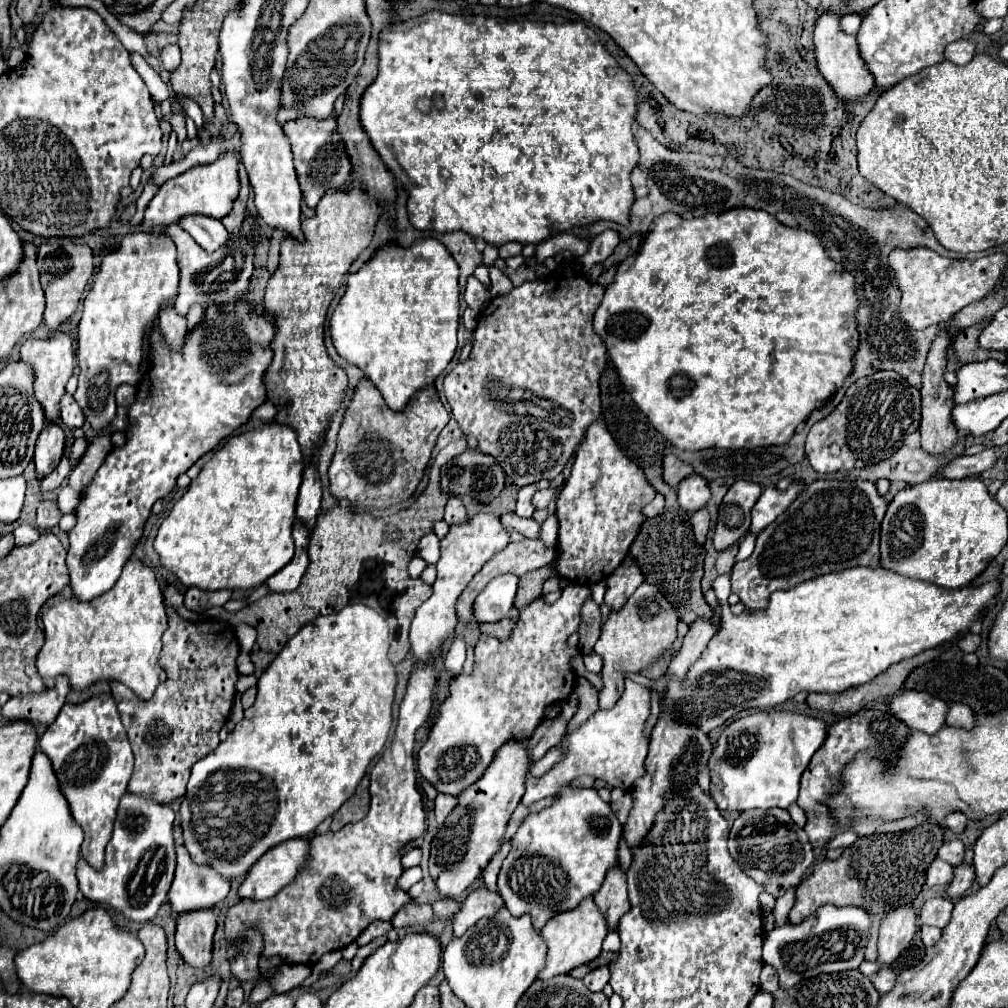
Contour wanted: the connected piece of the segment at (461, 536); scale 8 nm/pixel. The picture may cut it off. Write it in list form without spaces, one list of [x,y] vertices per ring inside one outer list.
[[[477,512],[461,524],[451,524],[447,536],[441,540],[441,558],[437,562],[437,580],[433,584],[433,594],[421,604],[417,616],[411,624],[411,650],[417,662],[441,662],[441,650],[445,640],[453,634],[457,616],[455,602],[471,578],[483,568],[483,564],[509,544],[509,534],[503,528],[497,514]]]

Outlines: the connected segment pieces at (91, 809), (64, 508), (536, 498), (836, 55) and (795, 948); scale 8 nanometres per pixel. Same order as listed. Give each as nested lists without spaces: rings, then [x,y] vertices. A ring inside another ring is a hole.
[[[99,694],[81,704],[65,704],[57,720],[47,726],[39,746],[53,762],[61,790],[69,800],[71,814],[77,824],[83,826],[85,842],[81,846],[81,856],[93,868],[101,868],[105,846],[113,832],[115,812],[121,794],[127,792],[127,782],[133,772],[131,746],[113,696]]]
[[[61,492],[57,502],[59,502],[59,508],[63,514],[69,514],[69,512],[73,514],[77,504],[79,504],[79,494],[77,492]]]
[[[551,486],[551,488],[547,488],[547,490],[537,490],[535,494],[533,494],[533,506],[537,508],[537,510],[541,510],[541,508],[547,508],[547,504],[553,500],[553,496],[555,496],[555,486]]]
[[[825,10],[819,16],[815,24],[815,52],[817,52],[817,62],[823,78],[833,86],[833,90],[837,90],[839,96],[843,96],[845,102],[855,102],[855,100],[861,100],[865,94],[869,94],[871,88],[875,88],[875,78],[861,58],[855,34],[845,34],[839,28],[841,18],[843,18],[843,12],[835,14],[831,10]]]
[[[833,904],[819,906],[815,914],[805,918],[801,924],[785,924],[767,932],[763,938],[763,960],[773,966],[779,974],[783,988],[795,986],[797,982],[823,974],[843,972],[859,968],[865,960],[865,946],[869,942],[871,914],[859,906],[837,908]]]

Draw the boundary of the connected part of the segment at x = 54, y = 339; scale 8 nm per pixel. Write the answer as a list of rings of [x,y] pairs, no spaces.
[[[55,332],[51,338],[29,338],[21,346],[21,358],[29,362],[35,368],[35,394],[41,402],[47,422],[59,422],[59,400],[65,394],[65,384],[73,374],[75,362],[73,362],[73,344],[71,334],[67,332]]]

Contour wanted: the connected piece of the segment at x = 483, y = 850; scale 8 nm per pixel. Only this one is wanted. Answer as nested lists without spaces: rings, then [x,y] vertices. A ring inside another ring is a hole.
[[[509,740],[497,750],[483,776],[457,796],[457,806],[439,826],[431,842],[429,872],[435,878],[441,896],[463,896],[481,876],[493,854],[499,850],[507,822],[517,804],[521,802],[521,796],[525,794],[525,778],[529,774],[529,764],[531,756],[527,750],[527,740]]]

